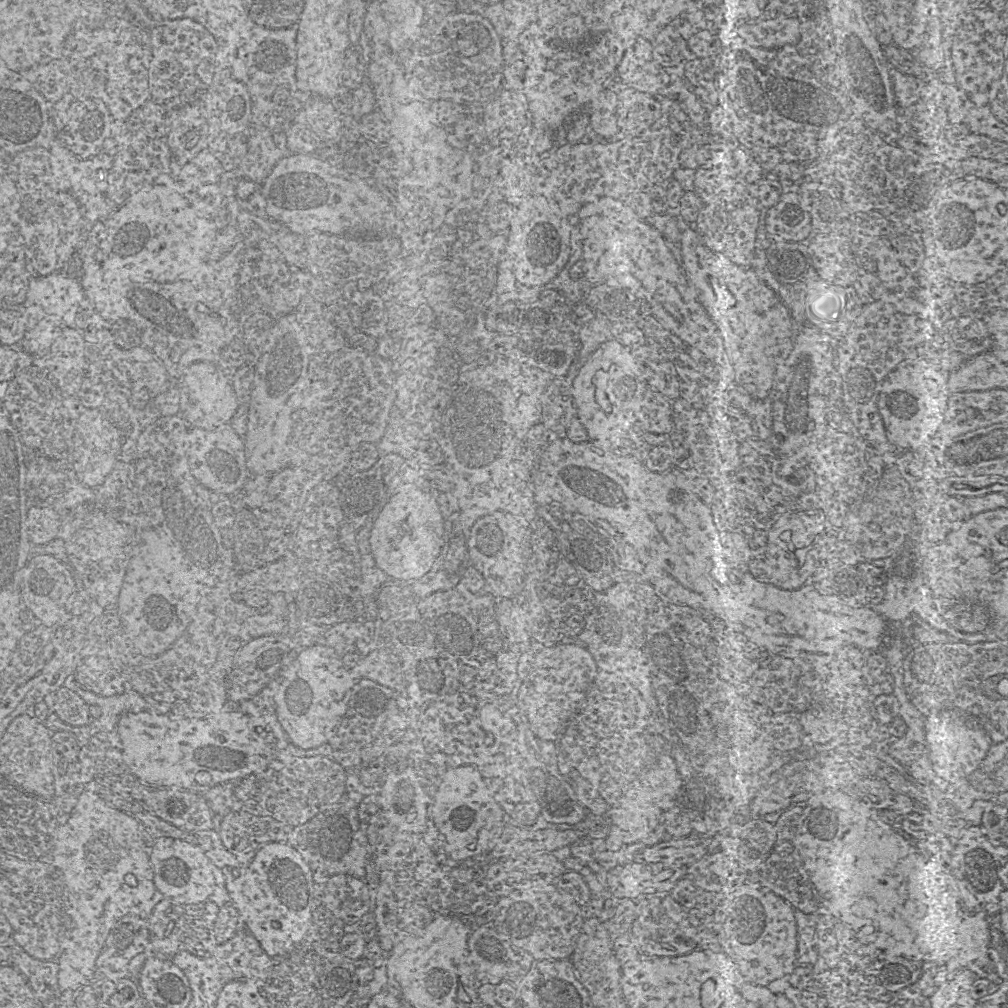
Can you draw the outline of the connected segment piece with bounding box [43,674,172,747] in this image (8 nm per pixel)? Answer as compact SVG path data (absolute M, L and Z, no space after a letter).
M70 674L64 681L63 686L71 689L76 692L87 705L97 705L101 709L101 715L97 719L91 719L90 722L83 726L72 726L63 722L55 712L51 712L48 717L43 722L45 726L50 730L50 732L55 731L67 731L74 735L76 738L79 747L85 746L88 744L91 737L100 732L115 732L117 722L121 715L125 713L140 713L140 712L149 712L156 714L169 714L172 704L165 702L158 702L150 697L144 697L141 694L137 693L134 690L127 690L126 692L110 697L100 696L92 691L86 690L76 681L74 674Z

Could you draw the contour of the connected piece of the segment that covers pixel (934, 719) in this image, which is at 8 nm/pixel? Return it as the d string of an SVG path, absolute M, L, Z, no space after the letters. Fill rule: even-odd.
M958 711L935 713L925 718L925 736L932 768L936 775L950 784L968 779L981 767L992 740L972 717Z

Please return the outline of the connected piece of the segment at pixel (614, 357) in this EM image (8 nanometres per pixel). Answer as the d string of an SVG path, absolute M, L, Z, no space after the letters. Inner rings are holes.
M614 338L604 342L571 381L577 418L587 431L588 441L600 450L613 451L614 442L627 437L637 423L648 390L642 367L634 359L631 348Z

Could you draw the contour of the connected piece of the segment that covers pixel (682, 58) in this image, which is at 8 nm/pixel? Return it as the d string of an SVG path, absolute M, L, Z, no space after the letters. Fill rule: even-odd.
M666 25L657 35L653 55L663 67L686 64L690 57L687 40L672 25Z

